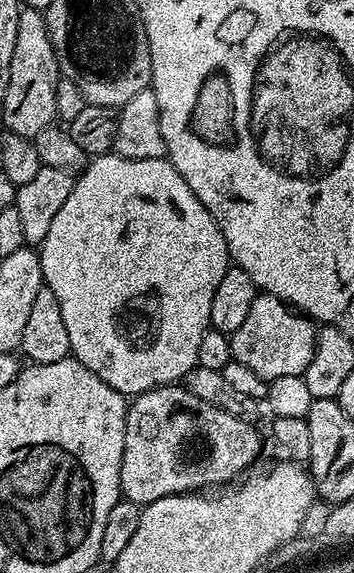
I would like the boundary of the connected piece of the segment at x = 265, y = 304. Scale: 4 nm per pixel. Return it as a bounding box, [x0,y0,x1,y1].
[231,293,318,381]

